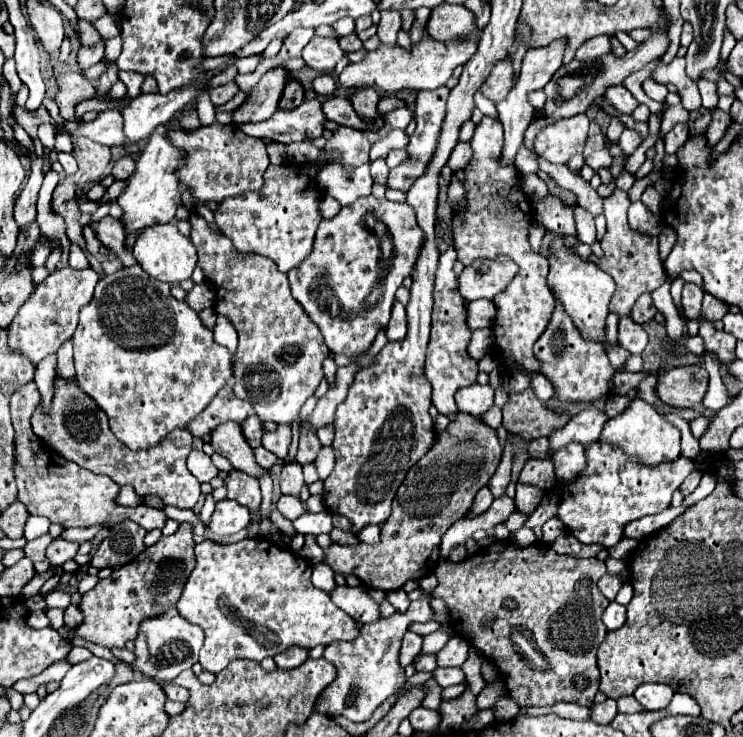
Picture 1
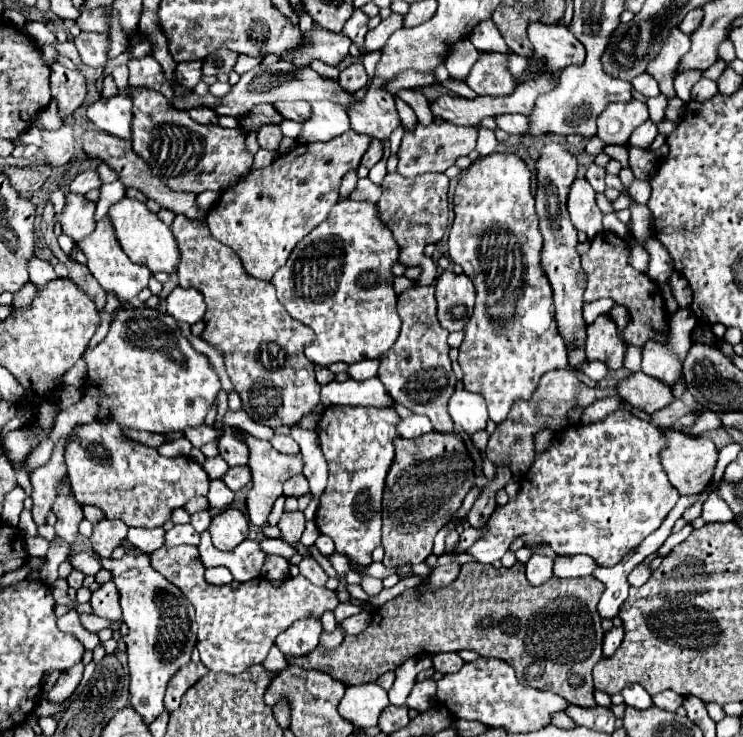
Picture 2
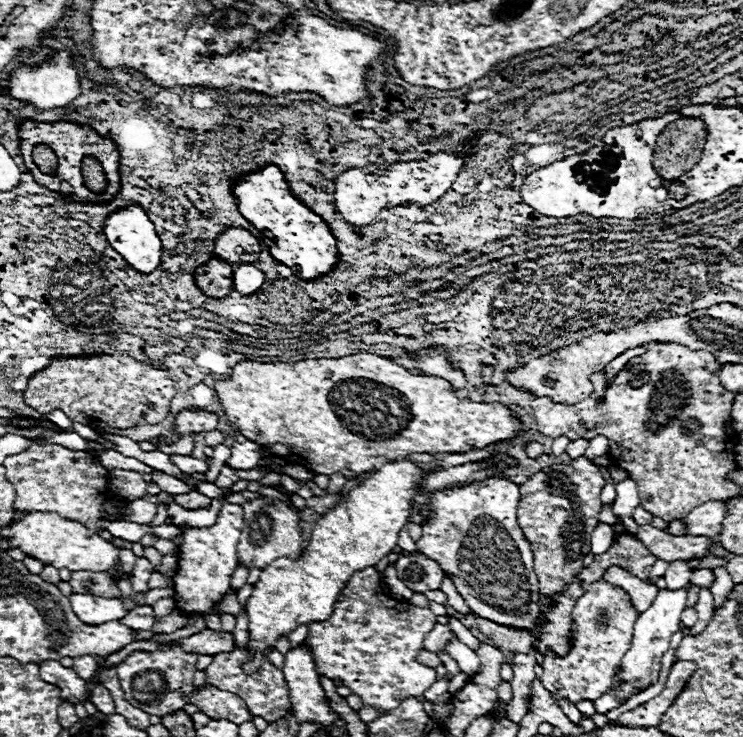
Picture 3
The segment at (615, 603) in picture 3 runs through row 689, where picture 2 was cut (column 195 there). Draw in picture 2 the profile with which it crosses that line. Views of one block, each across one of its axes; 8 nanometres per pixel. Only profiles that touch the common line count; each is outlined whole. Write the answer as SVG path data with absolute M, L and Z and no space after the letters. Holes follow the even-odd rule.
M196 546L158 548L152 556L152 568L158 570L168 582L178 586L182 594L196 608L198 622L198 652L202 664L210 672L240 674L252 664L266 660L278 634L292 626L300 618L320 620L324 612L338 606L336 592L328 588L314 588L302 574L288 576L280 584L272 584L268 578L258 576L246 582L232 580L230 584L216 586L204 578L204 564Z

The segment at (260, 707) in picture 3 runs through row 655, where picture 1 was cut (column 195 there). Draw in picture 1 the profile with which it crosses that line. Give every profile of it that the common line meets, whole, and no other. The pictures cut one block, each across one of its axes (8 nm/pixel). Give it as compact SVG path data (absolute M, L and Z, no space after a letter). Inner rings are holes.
M192 214L190 226L192 226L190 240L198 250L198 266L204 270L206 280L212 282L216 292L214 310L232 320L240 338L238 350L234 354L234 394L242 400L248 400L254 412L260 416L260 420L264 422L272 420L276 424L292 424L298 418L306 398L316 392L320 380L324 378L322 362L326 360L330 350L326 348L318 326L310 320L310 316L306 316L306 312L302 312L302 306L290 294L286 274L278 272L272 260L258 254L238 252L224 234L212 232L202 216Z

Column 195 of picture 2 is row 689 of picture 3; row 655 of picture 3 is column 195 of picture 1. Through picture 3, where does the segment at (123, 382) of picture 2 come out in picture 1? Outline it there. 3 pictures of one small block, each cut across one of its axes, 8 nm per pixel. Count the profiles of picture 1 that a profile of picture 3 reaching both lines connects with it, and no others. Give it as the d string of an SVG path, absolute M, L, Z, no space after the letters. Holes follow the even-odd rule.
M140 264L100 278L92 302L80 308L80 322L72 342L80 388L108 414L116 438L134 450L152 448L174 428L186 426L206 404L206 390L216 390L216 384L226 384L232 378L228 348L214 340L212 330L200 322L186 302L170 294L170 284L154 280Z

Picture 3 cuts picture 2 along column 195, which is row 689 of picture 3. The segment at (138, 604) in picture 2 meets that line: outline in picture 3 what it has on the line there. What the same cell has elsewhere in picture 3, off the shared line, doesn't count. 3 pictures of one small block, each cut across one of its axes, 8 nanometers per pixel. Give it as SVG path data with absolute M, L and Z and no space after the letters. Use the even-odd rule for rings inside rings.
M688 586L682 590L660 590L652 606L638 616L634 626L632 646L628 654L624 654L624 660L620 664L620 678L624 678L624 682L640 682L640 686L632 690L632 696L644 692L646 688L654 686L660 680L660 670L662 670L660 660L670 648L672 634L680 628L680 614L686 608L686 592L688 592Z

